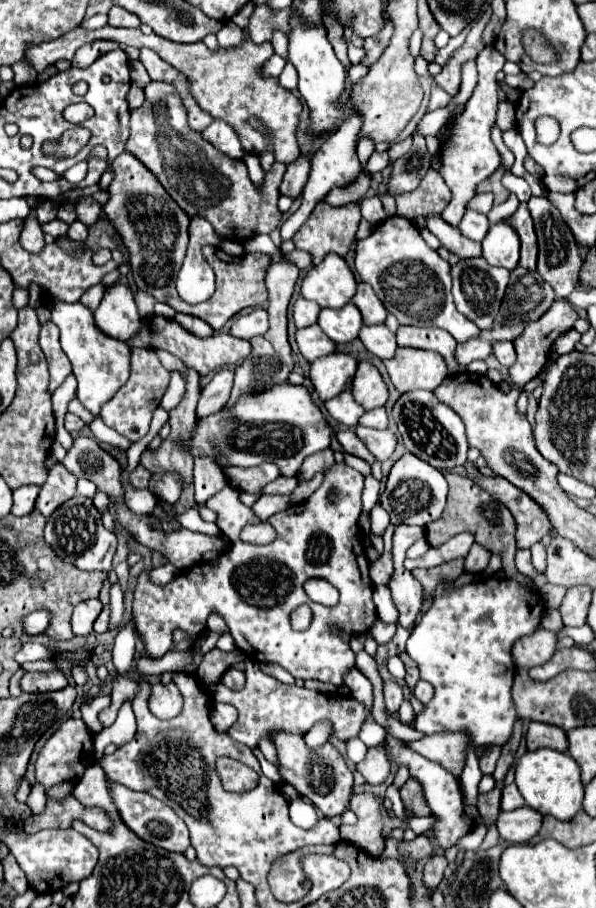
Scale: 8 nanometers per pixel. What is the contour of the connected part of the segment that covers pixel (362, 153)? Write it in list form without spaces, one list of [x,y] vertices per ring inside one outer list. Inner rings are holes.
[[[361,140],[361,144],[357,146],[357,156],[359,156],[359,162],[361,162],[361,172],[353,178],[353,182],[351,182],[351,184],[355,184],[355,182],[359,180],[359,176],[367,172],[367,170],[365,170],[365,166],[367,166],[367,158],[371,158],[371,154],[373,154],[373,148],[375,148],[375,144],[373,144],[373,142],[369,142],[369,140]]]

